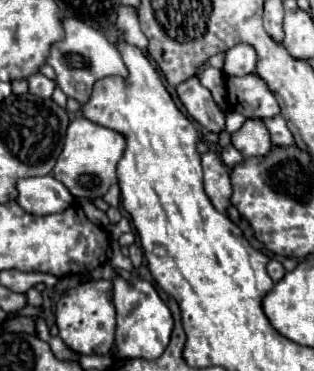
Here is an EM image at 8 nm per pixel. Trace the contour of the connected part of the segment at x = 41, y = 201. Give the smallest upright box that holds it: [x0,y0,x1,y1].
[16,174,74,216]

